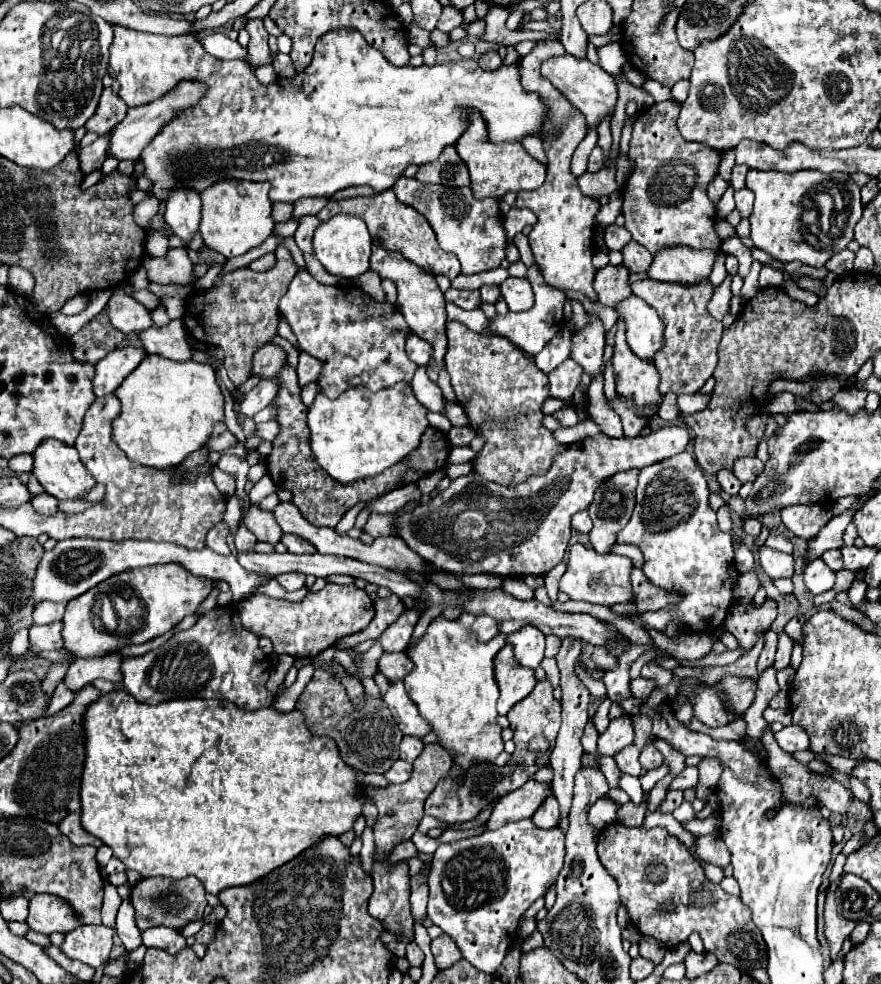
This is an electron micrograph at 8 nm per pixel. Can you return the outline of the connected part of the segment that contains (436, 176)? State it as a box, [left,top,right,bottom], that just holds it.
[416,147,470,187]

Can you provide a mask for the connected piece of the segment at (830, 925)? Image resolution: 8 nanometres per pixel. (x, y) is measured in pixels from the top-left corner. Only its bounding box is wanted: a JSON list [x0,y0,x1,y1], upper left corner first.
[824,875,854,957]

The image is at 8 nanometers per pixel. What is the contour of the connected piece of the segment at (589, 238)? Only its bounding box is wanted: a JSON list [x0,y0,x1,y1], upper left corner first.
[516,39,600,301]

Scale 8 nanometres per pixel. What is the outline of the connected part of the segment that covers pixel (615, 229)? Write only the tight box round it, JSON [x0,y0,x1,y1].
[604,225,632,251]

